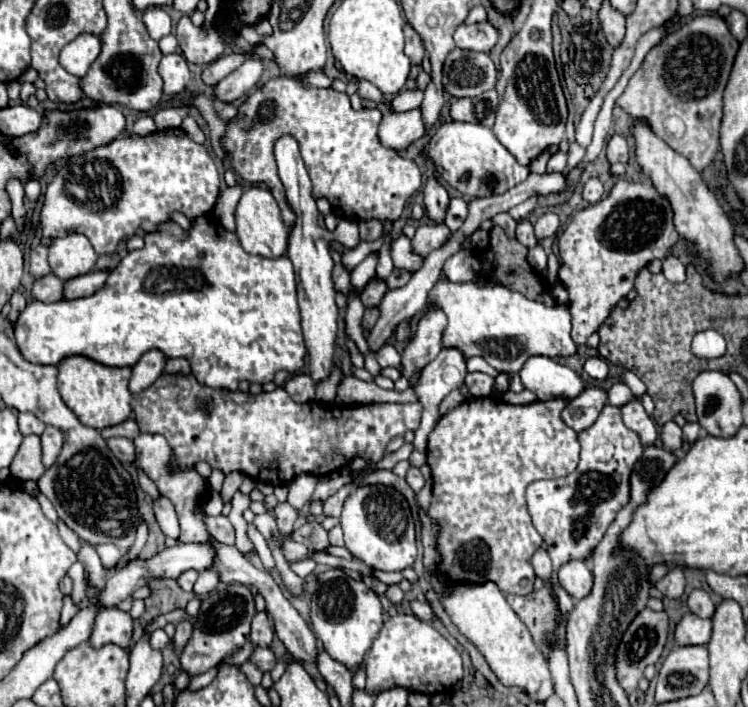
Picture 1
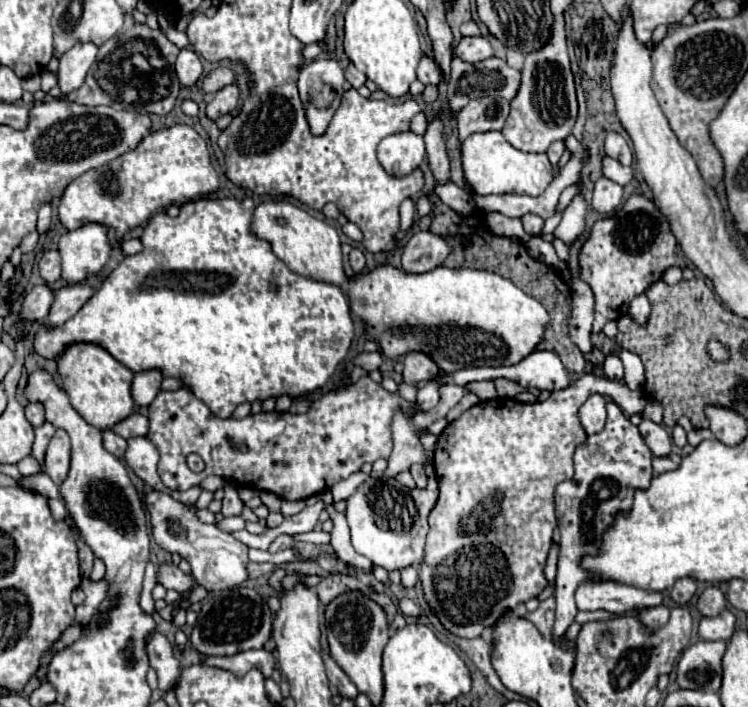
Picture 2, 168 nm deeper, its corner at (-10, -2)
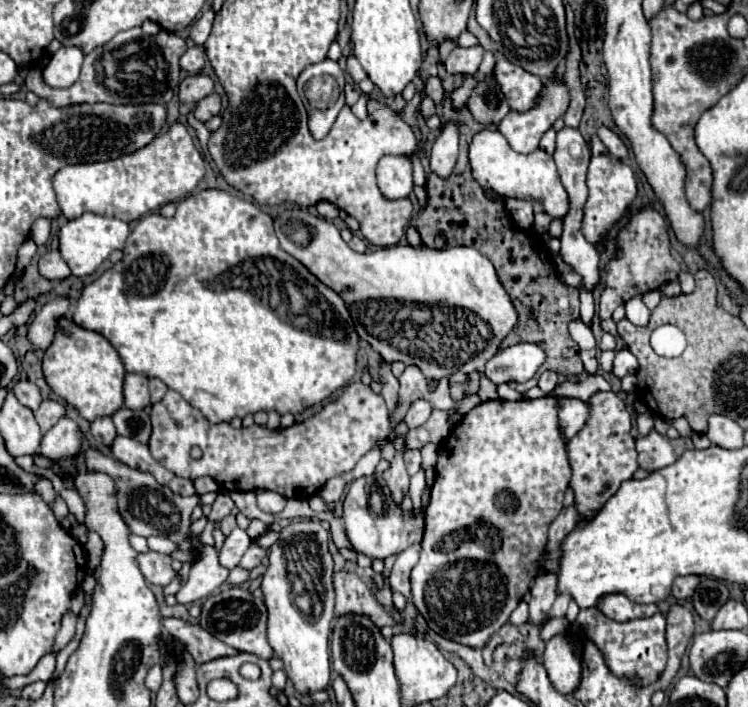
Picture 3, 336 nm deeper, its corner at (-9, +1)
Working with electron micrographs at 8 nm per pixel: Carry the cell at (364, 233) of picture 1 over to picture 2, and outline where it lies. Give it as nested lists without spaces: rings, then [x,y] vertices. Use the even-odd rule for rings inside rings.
[[[407,198],[400,206],[400,230],[407,231],[413,224],[415,213],[415,203],[412,199]]]

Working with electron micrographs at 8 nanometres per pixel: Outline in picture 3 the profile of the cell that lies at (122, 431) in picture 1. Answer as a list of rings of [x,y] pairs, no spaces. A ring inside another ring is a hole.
[[[121,408],[111,416],[117,434],[121,436],[131,436],[137,442],[147,444],[149,434],[151,434],[151,422],[149,422],[149,414],[145,410],[129,410],[129,408]]]

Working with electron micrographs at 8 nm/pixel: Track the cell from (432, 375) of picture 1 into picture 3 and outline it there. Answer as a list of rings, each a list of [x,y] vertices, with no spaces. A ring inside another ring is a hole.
[[[417,400],[417,402],[411,404],[411,408],[409,408],[407,416],[405,416],[405,422],[407,422],[409,428],[421,426],[423,422],[427,422],[427,418],[431,416],[431,412],[433,412],[431,402],[427,402],[427,400]]]

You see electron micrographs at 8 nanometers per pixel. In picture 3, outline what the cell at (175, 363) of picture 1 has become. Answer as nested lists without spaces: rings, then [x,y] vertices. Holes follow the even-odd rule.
[[[151,378],[149,388],[151,388],[151,402],[159,402],[165,396],[165,392],[169,390],[159,378]]]

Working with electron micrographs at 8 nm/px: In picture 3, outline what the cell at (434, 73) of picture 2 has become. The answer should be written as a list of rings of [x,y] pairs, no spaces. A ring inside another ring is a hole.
[[[429,76],[427,78],[427,82],[425,82],[425,94],[429,98],[433,98],[435,104],[439,104],[443,100],[443,84],[441,84],[439,76]]]

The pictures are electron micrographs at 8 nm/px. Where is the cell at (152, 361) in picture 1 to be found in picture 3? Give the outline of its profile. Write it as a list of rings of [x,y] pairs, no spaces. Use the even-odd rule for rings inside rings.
[[[127,374],[125,376],[125,406],[131,410],[141,410],[149,406],[149,378],[145,374]]]

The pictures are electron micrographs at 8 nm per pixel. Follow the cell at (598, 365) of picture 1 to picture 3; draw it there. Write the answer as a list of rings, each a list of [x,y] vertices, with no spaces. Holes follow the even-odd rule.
[[[619,350],[615,360],[613,360],[613,376],[623,378],[627,374],[635,374],[637,372],[637,358],[629,352],[629,350]]]

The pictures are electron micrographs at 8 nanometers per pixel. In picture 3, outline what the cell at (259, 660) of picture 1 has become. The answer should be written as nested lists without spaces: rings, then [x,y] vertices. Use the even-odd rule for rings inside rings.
[[[163,618],[161,624],[167,630],[167,634],[193,656],[197,664],[211,662],[213,658],[225,658],[225,656],[239,654],[231,646],[225,646],[221,640],[213,638],[199,624],[189,624],[177,618]]]

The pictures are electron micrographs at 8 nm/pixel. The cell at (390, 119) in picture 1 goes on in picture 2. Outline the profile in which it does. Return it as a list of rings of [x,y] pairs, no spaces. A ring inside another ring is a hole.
[[[396,133],[378,145],[378,161],[392,177],[406,177],[420,167],[426,155],[424,139],[416,133]]]

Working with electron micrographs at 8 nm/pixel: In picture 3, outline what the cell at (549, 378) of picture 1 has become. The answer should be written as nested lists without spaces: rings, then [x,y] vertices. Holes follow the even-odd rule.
[[[515,344],[501,350],[485,366],[485,376],[495,382],[527,382],[545,364],[545,350],[537,344]]]

